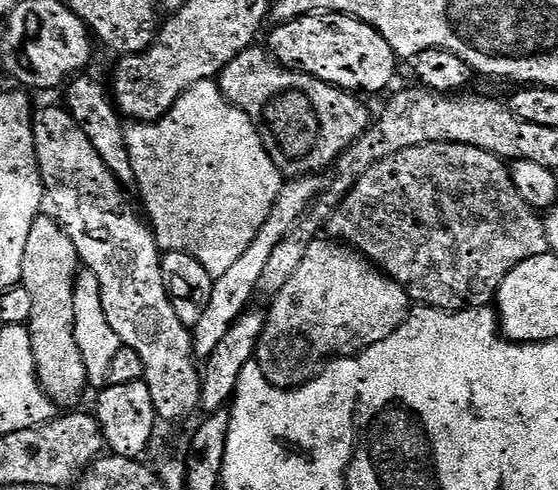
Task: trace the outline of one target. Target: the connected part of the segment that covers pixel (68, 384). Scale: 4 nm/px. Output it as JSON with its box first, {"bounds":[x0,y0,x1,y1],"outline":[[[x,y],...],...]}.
{"bounds":[21,213,88,411],"outline":[[[41,213],[34,219],[29,231],[29,238],[25,245],[25,256],[22,261],[21,285],[27,288],[32,300],[32,312],[27,324],[30,333],[30,347],[33,349],[35,374],[42,390],[50,397],[51,402],[58,408],[71,411],[78,408],[83,397],[83,390],[88,390],[87,370],[84,359],[81,357],[80,346],[77,345],[75,321],[73,310],[73,293],[75,292],[75,278],[81,264],[76,246],[73,245],[68,235],[64,233],[58,220],[50,214]]]}

